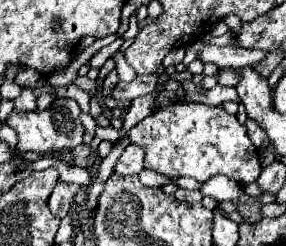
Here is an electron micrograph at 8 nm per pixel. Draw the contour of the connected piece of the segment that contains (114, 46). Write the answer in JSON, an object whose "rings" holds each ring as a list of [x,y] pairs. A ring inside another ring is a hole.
{"rings":[[[118,38],[118,40],[116,40],[116,42],[112,42],[110,46],[100,48],[100,50],[90,58],[90,62],[88,62],[88,64],[90,64],[90,66],[96,66],[96,68],[100,68],[100,66],[102,66],[102,64],[104,64],[104,62],[114,54],[114,52],[118,52],[118,50],[120,50],[122,42],[124,42],[124,40],[122,40],[122,38]]]}

